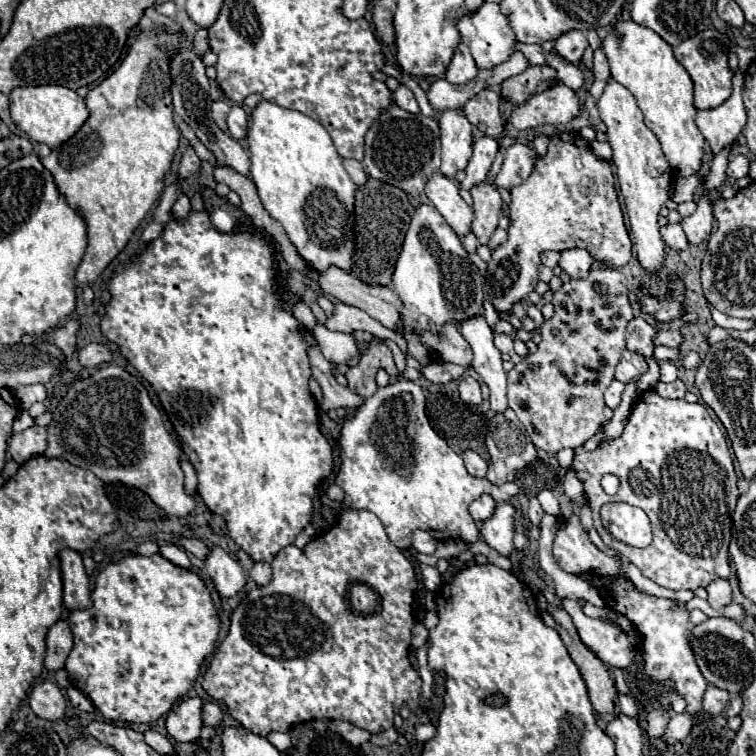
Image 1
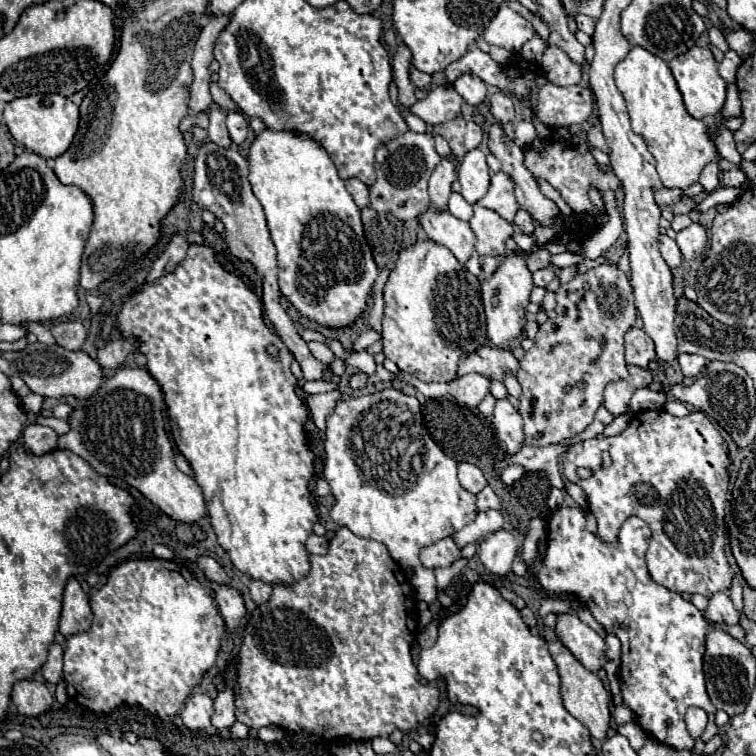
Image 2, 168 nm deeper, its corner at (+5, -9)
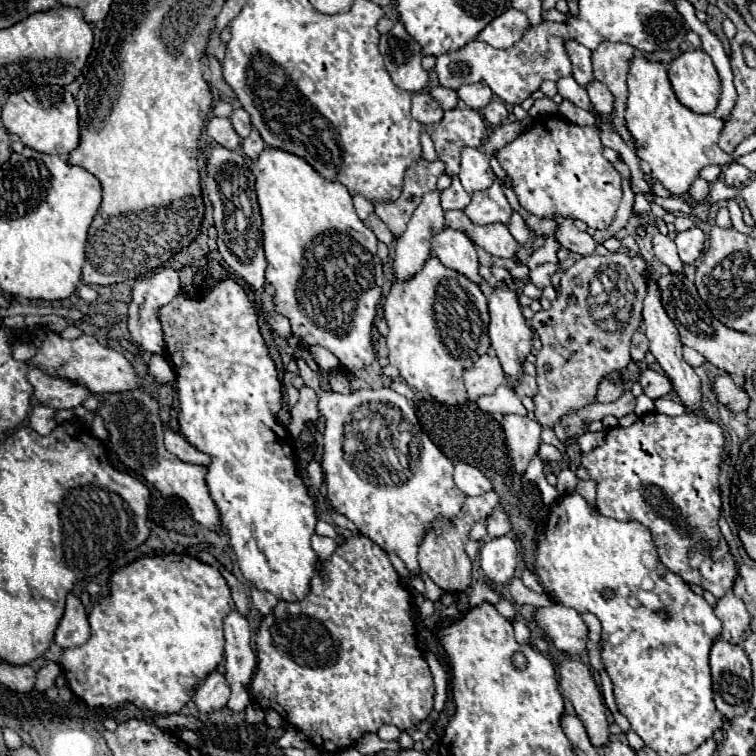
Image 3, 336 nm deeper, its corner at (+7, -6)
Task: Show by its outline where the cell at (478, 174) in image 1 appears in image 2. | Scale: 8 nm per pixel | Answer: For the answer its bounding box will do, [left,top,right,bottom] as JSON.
[458,149,490,203]

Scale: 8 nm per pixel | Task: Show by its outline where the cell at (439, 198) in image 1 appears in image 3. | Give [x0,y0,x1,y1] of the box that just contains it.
[432,226,482,284]

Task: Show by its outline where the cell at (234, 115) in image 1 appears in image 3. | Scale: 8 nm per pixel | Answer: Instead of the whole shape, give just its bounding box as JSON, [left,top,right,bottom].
[230,108,252,138]

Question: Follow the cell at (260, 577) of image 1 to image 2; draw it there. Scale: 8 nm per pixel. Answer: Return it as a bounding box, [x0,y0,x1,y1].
[250,581,272,605]

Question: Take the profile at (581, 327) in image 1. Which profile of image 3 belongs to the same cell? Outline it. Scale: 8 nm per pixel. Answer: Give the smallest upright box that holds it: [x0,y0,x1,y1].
[530,252,646,428]

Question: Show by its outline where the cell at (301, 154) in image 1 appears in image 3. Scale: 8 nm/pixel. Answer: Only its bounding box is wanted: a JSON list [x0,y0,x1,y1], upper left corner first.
[254,146,384,372]

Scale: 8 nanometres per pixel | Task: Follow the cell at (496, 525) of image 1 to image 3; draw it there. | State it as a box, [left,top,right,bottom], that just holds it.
[480,536,518,584]

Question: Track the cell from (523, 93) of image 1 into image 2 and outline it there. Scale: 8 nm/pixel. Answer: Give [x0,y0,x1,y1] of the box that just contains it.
[490,91,514,125]

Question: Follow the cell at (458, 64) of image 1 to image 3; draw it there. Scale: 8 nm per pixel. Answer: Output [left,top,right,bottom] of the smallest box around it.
[456,84,492,110]

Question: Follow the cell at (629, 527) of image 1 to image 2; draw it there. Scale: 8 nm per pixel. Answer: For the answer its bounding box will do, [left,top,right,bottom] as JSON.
[538,507,718,749]

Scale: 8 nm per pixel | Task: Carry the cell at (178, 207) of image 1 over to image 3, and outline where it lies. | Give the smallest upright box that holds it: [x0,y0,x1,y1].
[128,266,180,354]

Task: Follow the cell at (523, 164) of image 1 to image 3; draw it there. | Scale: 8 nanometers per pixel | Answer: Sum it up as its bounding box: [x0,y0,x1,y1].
[464,182,512,224]

